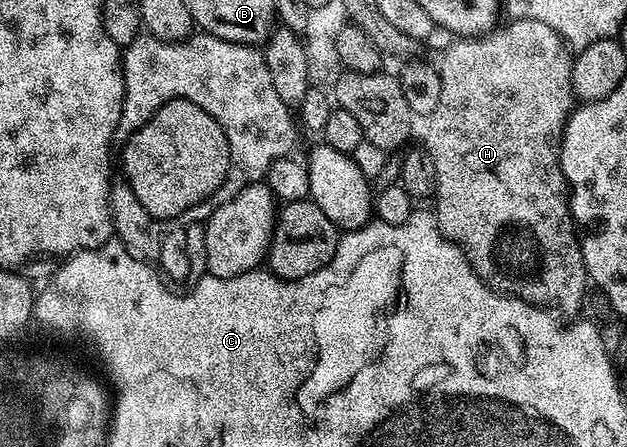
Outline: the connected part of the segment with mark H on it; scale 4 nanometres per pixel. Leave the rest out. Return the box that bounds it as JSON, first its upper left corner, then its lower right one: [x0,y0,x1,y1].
[422,19,589,314]

